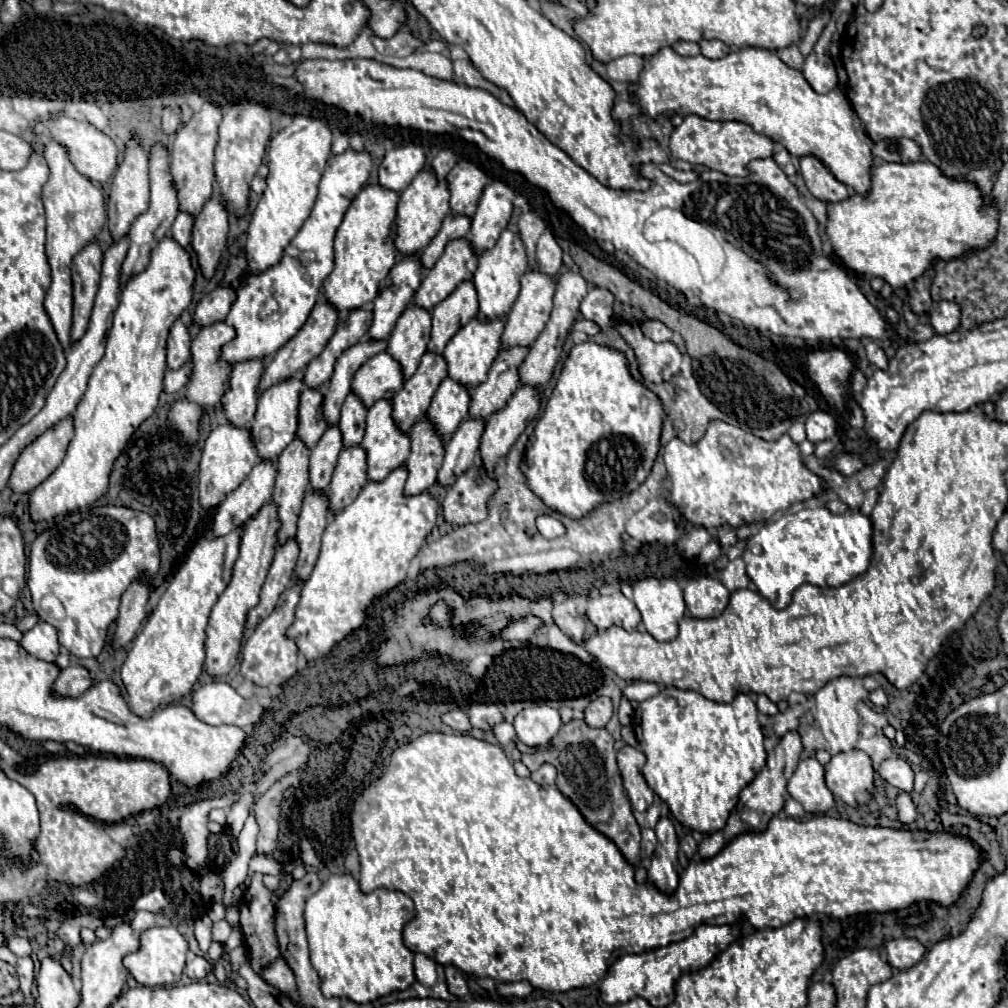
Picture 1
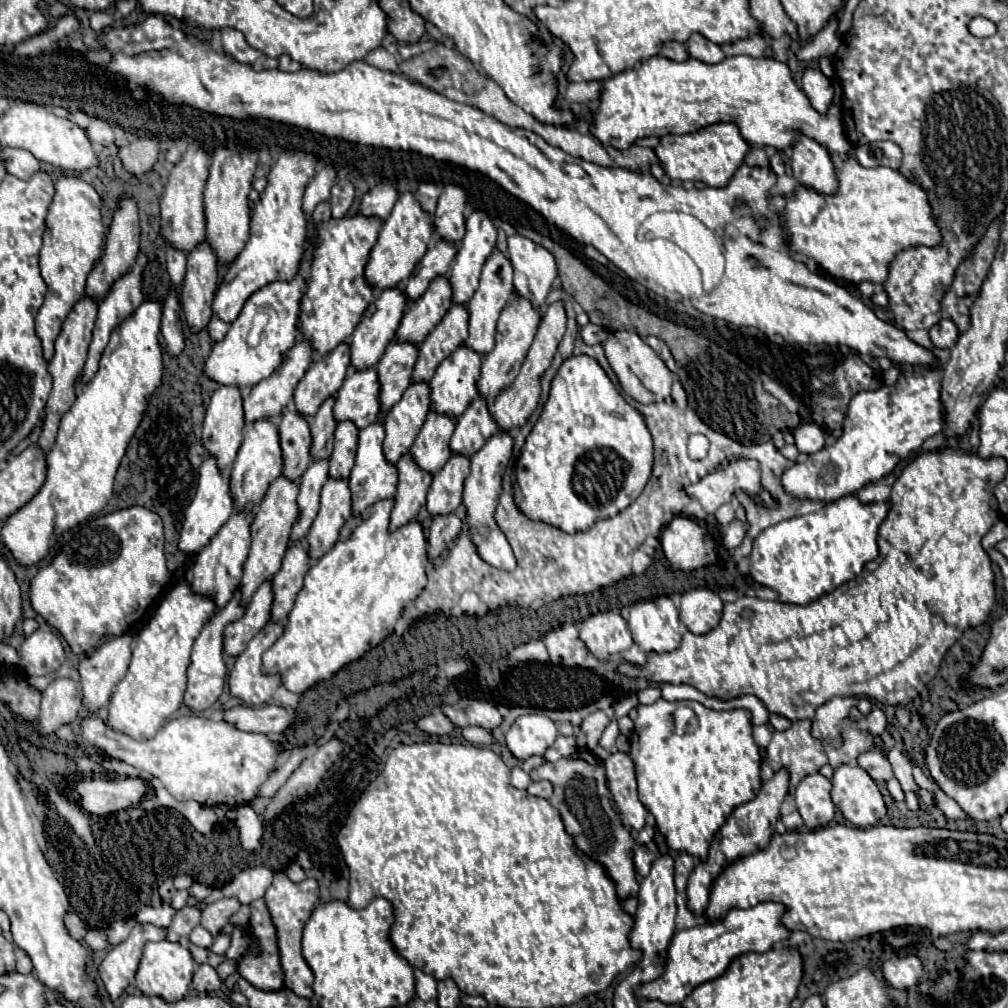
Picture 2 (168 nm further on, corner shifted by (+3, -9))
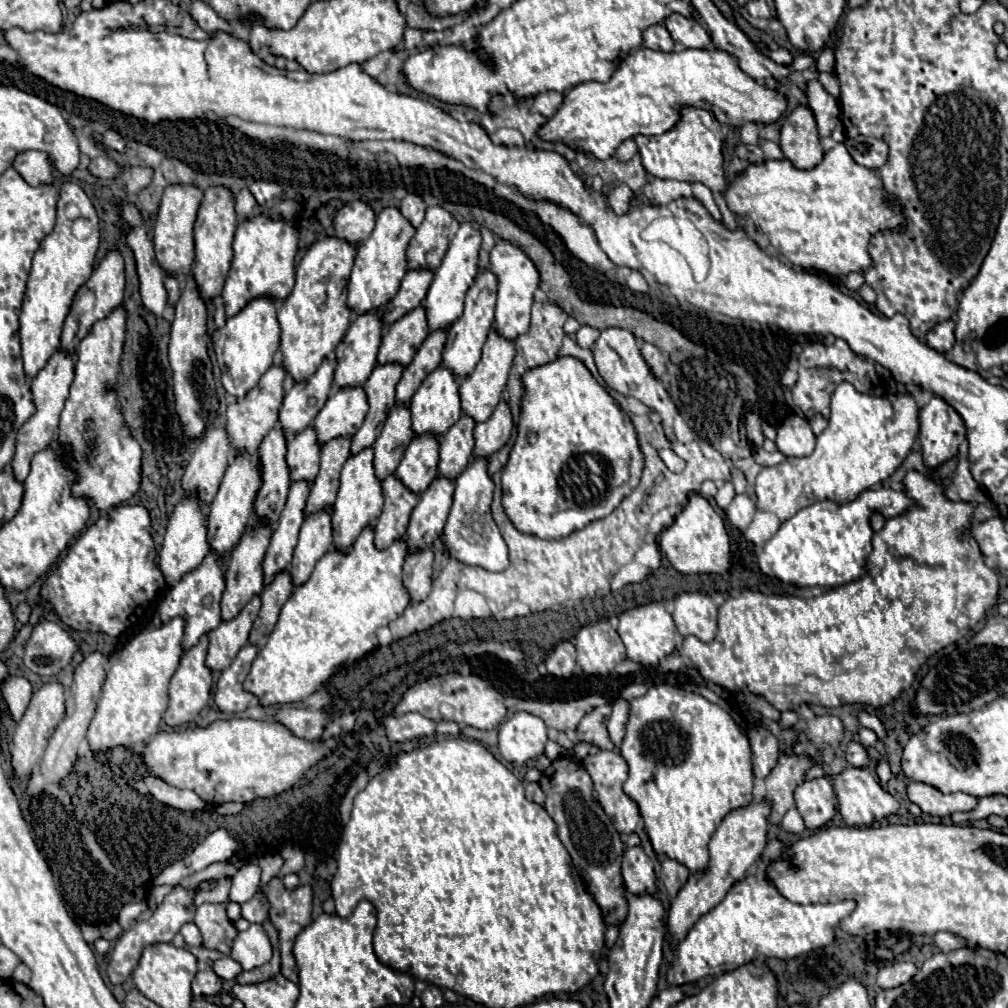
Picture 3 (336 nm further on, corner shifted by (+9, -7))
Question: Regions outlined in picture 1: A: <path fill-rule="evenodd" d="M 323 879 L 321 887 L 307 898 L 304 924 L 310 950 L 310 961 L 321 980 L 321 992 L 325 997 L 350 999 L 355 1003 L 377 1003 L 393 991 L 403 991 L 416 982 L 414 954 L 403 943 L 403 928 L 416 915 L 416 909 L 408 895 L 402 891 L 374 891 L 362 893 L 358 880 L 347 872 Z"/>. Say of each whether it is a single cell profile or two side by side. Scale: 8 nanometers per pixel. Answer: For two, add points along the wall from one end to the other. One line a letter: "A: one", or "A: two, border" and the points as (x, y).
A: one

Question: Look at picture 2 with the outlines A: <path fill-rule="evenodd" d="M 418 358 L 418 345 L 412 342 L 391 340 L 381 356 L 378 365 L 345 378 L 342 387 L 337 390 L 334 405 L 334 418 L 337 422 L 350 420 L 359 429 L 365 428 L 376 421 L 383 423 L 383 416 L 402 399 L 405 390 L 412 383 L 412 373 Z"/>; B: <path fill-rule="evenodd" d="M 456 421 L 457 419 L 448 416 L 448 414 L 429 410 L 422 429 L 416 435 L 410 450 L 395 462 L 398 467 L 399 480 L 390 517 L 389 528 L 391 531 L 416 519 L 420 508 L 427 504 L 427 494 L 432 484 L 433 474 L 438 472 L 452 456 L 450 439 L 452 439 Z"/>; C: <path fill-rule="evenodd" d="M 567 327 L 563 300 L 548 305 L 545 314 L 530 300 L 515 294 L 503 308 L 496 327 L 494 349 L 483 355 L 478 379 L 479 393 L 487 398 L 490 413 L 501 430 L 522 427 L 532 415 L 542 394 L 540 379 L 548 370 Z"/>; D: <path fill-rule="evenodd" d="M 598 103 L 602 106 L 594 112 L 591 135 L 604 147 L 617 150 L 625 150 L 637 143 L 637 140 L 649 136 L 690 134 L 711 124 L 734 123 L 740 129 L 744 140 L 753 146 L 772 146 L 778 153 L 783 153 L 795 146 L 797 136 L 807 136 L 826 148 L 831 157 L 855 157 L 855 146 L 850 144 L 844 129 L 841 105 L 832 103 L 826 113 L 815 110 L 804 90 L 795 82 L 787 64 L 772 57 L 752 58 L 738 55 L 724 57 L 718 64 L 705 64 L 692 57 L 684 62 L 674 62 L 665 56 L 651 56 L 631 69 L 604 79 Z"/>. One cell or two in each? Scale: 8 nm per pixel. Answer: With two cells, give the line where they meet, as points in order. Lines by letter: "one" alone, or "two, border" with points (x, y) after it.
A: two, border (375, 367), (374, 369), (380, 384), (379, 404), (381, 410), (379, 420)
B: two, border (409, 450), (411, 457), (432, 475)
C: two, border (543, 314), (518, 373), (511, 384), (496, 396), (491, 405)
D: one

